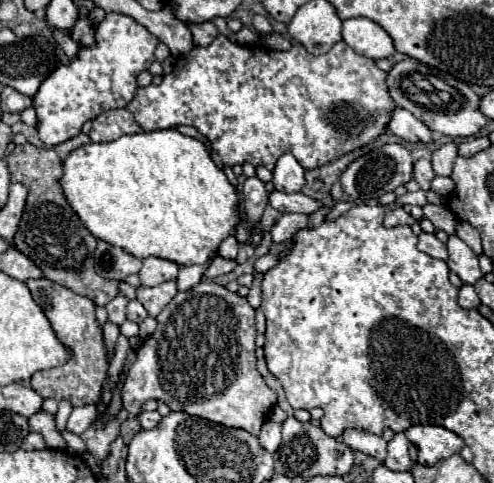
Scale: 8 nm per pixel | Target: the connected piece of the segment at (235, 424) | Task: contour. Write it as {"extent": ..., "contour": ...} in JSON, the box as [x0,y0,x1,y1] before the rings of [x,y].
{"extent":[122,280,276,436],"contour":[[[202,280],[186,292],[178,292],[172,302],[156,316],[156,320],[158,326],[154,334],[136,350],[136,362],[126,374],[122,386],[124,410],[132,416],[138,416],[140,406],[154,398],[168,404],[170,410],[200,416],[230,428],[242,428],[258,436],[270,408],[276,404],[276,394],[266,386],[260,372],[256,370],[254,308],[248,304],[248,300],[236,292],[228,292],[224,286]]]}

